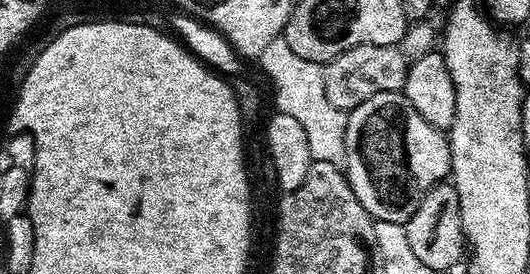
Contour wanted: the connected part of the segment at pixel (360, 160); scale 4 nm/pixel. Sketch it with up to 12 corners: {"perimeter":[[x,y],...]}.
{"perimeter":[[402,92],[348,112],[345,176],[375,221],[408,223],[450,174],[446,132]]}

